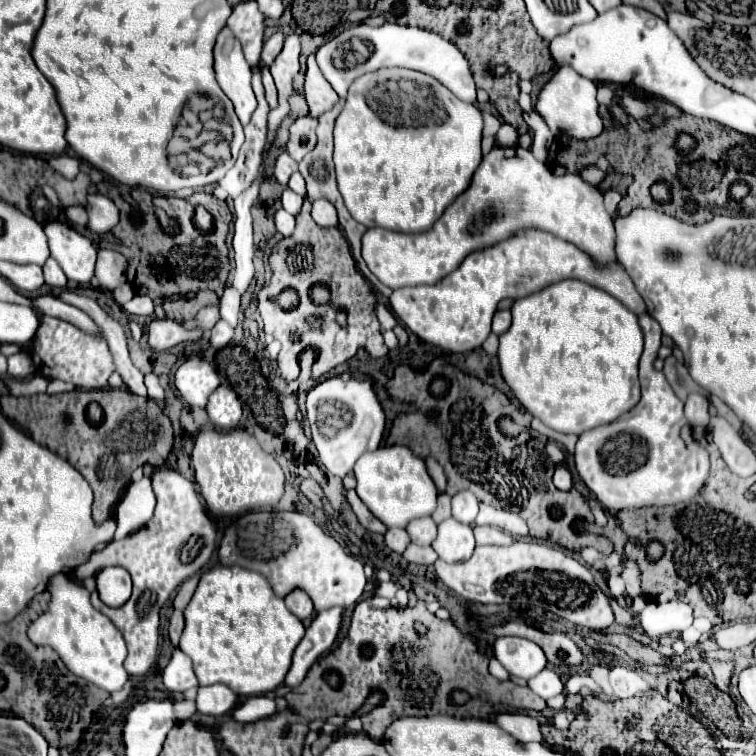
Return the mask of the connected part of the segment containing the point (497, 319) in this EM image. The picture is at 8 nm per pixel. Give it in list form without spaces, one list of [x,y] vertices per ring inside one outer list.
[[[496,310],[494,318],[492,318],[492,332],[494,334],[504,334],[504,330],[508,330],[510,326],[510,310]]]

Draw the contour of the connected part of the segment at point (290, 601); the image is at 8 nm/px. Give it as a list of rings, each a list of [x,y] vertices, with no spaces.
[[[300,588],[292,590],[292,594],[286,594],[286,596],[284,596],[284,602],[286,602],[288,610],[290,610],[292,614],[296,614],[300,620],[306,620],[306,618],[314,616],[312,600],[310,600],[308,594],[304,594],[304,590],[300,590]]]

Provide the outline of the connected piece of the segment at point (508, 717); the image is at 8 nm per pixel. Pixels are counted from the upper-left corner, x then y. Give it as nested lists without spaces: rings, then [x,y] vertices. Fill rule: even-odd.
[[[516,712],[516,714],[500,714],[496,718],[498,726],[504,728],[510,736],[514,736],[518,742],[542,742],[540,722],[534,716]]]

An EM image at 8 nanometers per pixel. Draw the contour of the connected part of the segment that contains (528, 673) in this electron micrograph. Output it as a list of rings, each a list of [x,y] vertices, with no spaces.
[[[518,636],[498,638],[494,642],[494,656],[512,678],[520,680],[528,680],[546,668],[546,654],[542,648]]]

